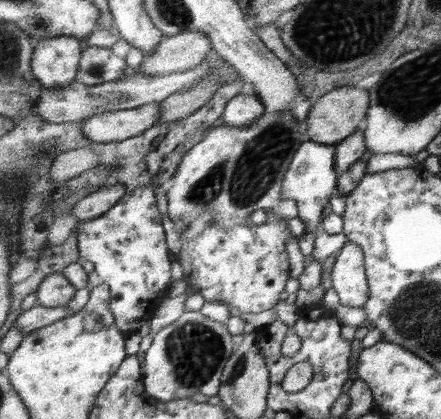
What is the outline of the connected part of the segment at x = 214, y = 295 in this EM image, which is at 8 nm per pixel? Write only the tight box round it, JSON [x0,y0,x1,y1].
[177,215,291,314]

